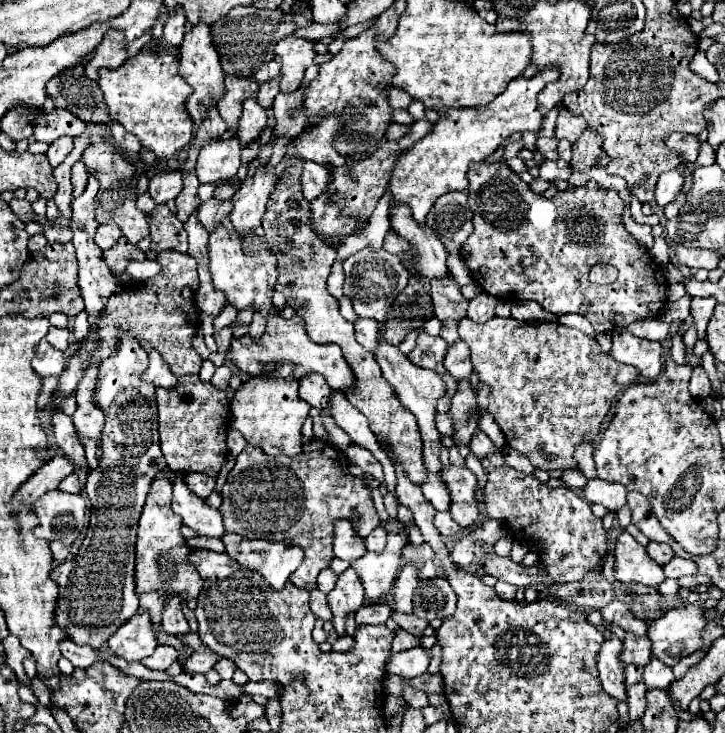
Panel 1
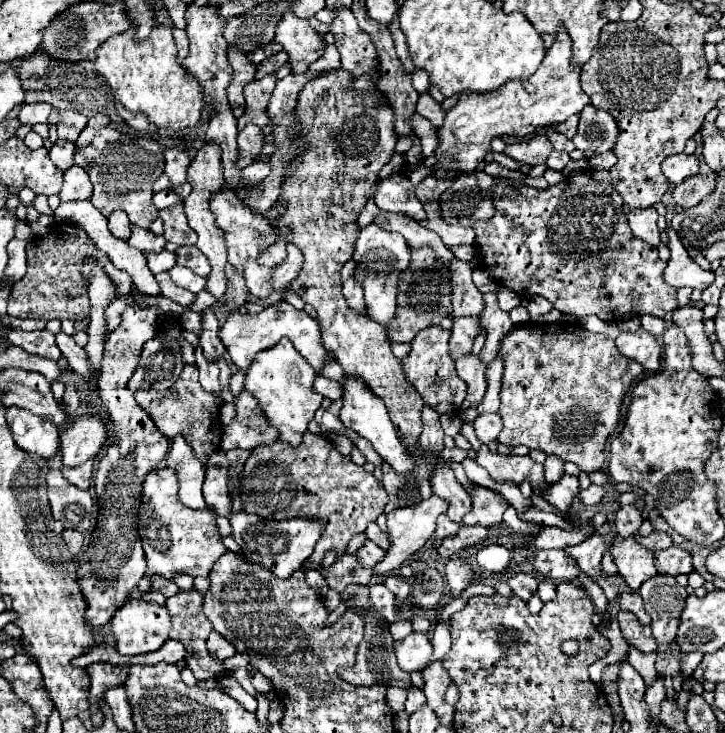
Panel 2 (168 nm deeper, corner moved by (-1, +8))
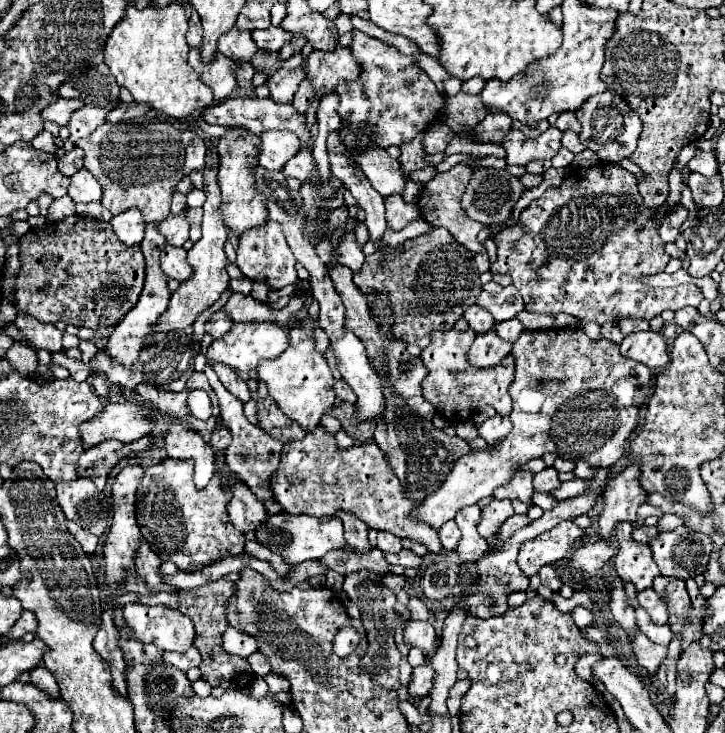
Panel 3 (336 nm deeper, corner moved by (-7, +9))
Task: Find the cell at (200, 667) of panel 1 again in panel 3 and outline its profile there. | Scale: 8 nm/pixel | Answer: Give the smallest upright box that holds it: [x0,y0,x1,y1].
[223,626,259,658]

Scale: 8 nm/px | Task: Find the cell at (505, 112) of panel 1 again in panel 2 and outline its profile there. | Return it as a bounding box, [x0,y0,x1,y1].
[433,33,589,181]

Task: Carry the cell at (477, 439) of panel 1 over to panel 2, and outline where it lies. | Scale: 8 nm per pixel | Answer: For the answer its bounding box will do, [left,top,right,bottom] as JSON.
[473,413,503,445]

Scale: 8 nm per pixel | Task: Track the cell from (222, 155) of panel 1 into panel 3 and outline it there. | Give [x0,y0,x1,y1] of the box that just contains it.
[259,132,301,172]

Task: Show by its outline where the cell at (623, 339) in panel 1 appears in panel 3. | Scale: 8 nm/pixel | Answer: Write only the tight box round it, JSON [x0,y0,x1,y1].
[621,332,669,370]

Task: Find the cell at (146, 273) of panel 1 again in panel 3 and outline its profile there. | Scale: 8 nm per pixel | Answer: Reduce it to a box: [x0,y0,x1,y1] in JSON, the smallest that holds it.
[161,246,193,282]

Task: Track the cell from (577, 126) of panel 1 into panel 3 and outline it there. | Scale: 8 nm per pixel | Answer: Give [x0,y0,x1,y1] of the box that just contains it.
[555,112,581,134]

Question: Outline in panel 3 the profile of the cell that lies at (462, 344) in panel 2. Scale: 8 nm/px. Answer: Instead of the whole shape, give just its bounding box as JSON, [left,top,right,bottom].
[463,304,495,334]

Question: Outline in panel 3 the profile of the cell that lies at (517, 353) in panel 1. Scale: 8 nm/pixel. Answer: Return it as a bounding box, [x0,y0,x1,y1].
[413,328,651,530]

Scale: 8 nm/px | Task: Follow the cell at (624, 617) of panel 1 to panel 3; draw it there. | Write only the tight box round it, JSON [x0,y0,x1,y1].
[639,590,669,624]

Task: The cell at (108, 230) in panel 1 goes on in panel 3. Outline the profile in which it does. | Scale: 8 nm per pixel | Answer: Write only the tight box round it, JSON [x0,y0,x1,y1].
[111,208,145,246]

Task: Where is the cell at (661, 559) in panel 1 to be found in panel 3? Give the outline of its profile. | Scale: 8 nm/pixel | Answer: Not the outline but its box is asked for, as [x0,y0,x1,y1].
[633,526,659,544]

